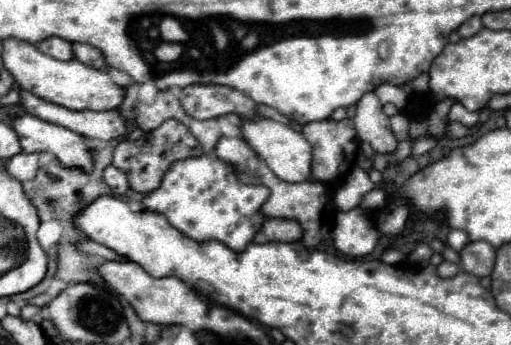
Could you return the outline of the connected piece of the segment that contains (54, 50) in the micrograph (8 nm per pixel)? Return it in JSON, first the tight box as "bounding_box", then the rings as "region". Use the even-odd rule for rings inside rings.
{"bounding_box":[36,37,74,61],"region":[[[60,37],[44,39],[44,41],[40,41],[36,47],[38,47],[42,53],[46,53],[46,55],[50,55],[50,57],[54,57],[54,59],[68,61],[68,59],[74,57],[74,55],[72,55],[72,47],[70,47],[70,43],[64,41],[64,39],[60,39]]]}

